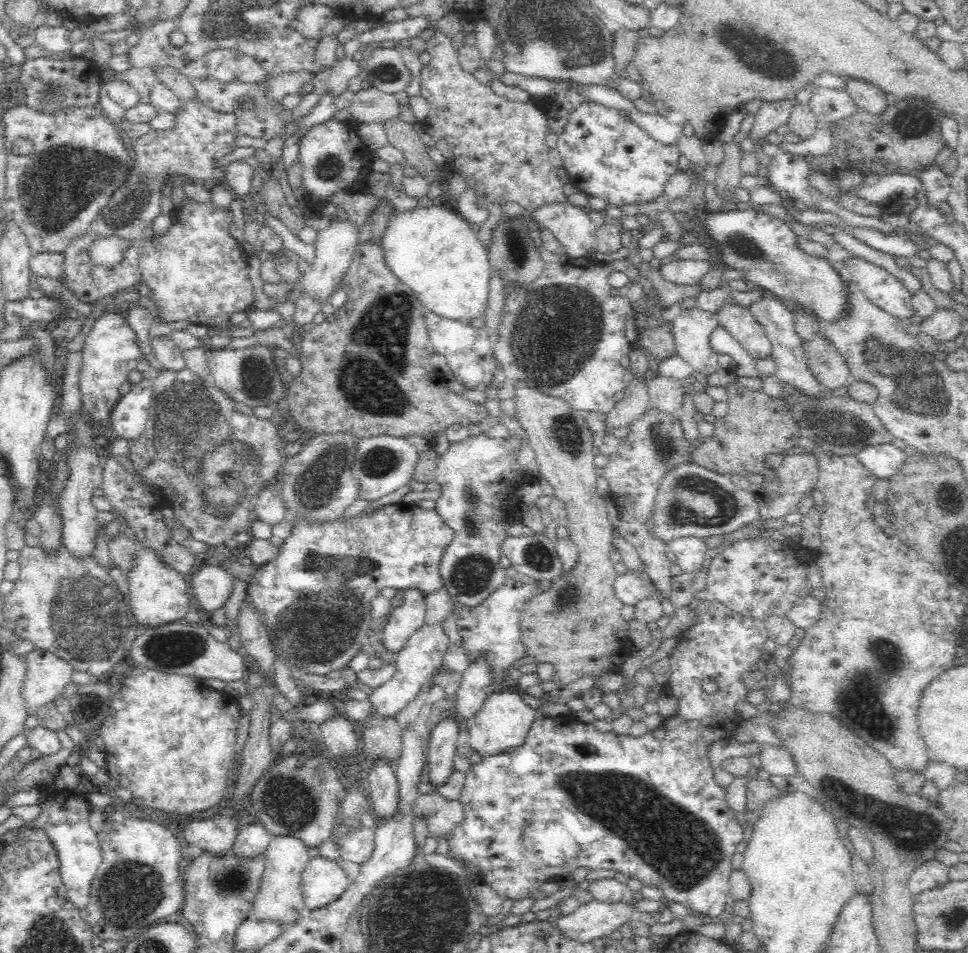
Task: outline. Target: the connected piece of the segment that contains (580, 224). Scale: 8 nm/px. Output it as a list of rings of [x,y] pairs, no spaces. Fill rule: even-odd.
[[[568,200],[546,202],[530,209],[529,217],[534,227],[550,230],[570,258],[584,257],[594,246],[598,227],[582,207]]]

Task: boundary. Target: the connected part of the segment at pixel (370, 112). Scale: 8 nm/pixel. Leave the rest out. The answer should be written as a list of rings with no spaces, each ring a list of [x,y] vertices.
[[[367,87],[355,92],[349,102],[347,111],[351,114],[352,123],[382,122],[386,118],[397,116],[401,102],[376,87]]]

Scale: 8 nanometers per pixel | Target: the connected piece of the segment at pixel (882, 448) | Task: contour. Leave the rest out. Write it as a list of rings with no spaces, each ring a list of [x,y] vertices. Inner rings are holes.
[[[892,443],[863,447],[858,459],[876,479],[888,479],[902,470],[908,449],[898,448]]]

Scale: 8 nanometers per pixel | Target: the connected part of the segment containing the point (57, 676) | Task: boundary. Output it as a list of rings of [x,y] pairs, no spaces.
[[[39,648],[34,649],[25,658],[24,678],[20,686],[20,697],[24,701],[27,716],[38,716],[38,712],[47,704],[54,703],[62,689],[71,683],[72,667],[58,656]]]

